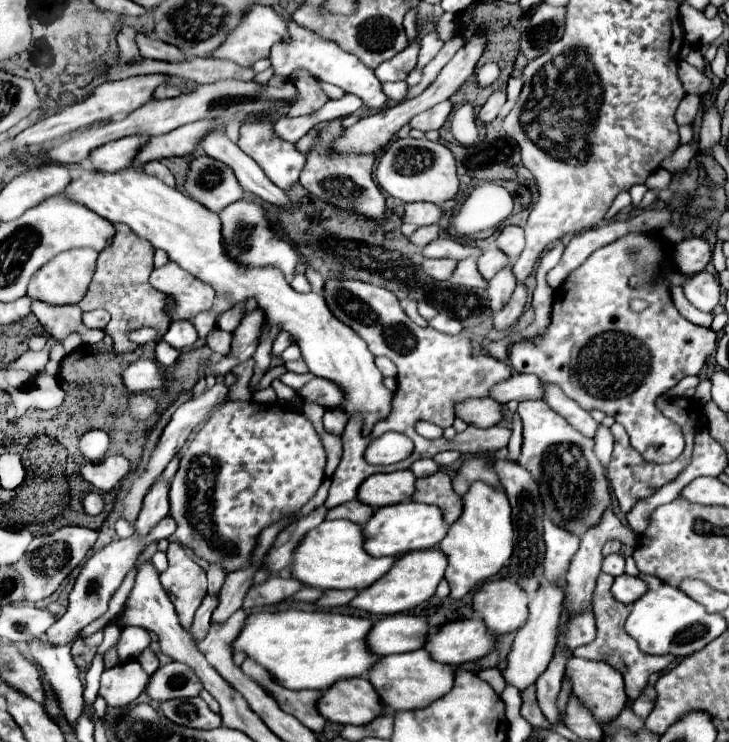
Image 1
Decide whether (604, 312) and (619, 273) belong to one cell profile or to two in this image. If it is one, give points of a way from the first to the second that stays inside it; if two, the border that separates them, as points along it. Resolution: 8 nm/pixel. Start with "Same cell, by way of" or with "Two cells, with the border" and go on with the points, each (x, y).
Same cell, by way of (600, 292)

